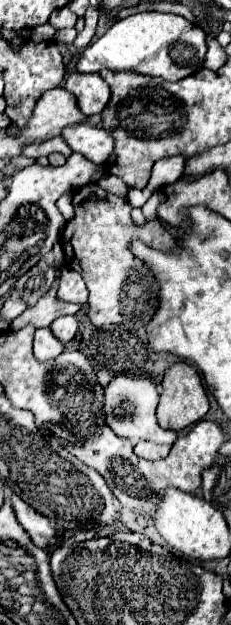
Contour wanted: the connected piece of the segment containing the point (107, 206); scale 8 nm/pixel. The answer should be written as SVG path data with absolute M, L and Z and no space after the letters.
M91 182L83 186L77 194L93 194L83 202L73 202L75 216L65 226L65 238L61 236L61 244L65 246L69 266L79 268L87 290L91 312L89 318L97 328L125 324L127 328L145 328L145 324L153 318L159 306L159 282L151 270L147 270L145 262L139 262L135 254L131 254L131 242L139 240L145 246L171 252L177 250L177 238L169 232L169 228L159 220L149 220L145 226L135 226L131 220L131 204L127 198L113 196L105 192L99 184Z

